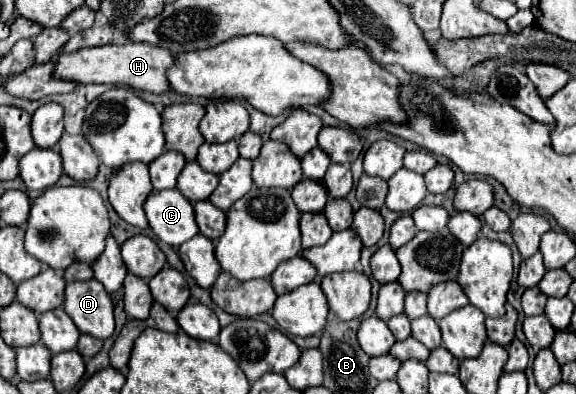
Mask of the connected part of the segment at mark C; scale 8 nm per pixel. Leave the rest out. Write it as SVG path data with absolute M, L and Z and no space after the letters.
M177 189L151 191L145 201L145 213L159 241L175 249L199 231L193 217L193 205Z

